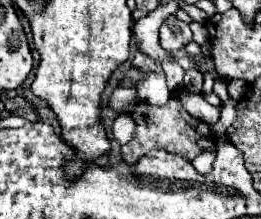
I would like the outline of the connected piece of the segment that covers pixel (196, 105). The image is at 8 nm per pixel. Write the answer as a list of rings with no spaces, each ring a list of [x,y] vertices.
[[[181,92],[179,98],[181,98],[181,104],[185,106],[185,110],[187,110],[193,118],[199,118],[199,120],[207,122],[209,126],[213,126],[213,124],[219,122],[223,104],[220,106],[212,106],[203,100],[199,94],[191,94],[191,92]]]

